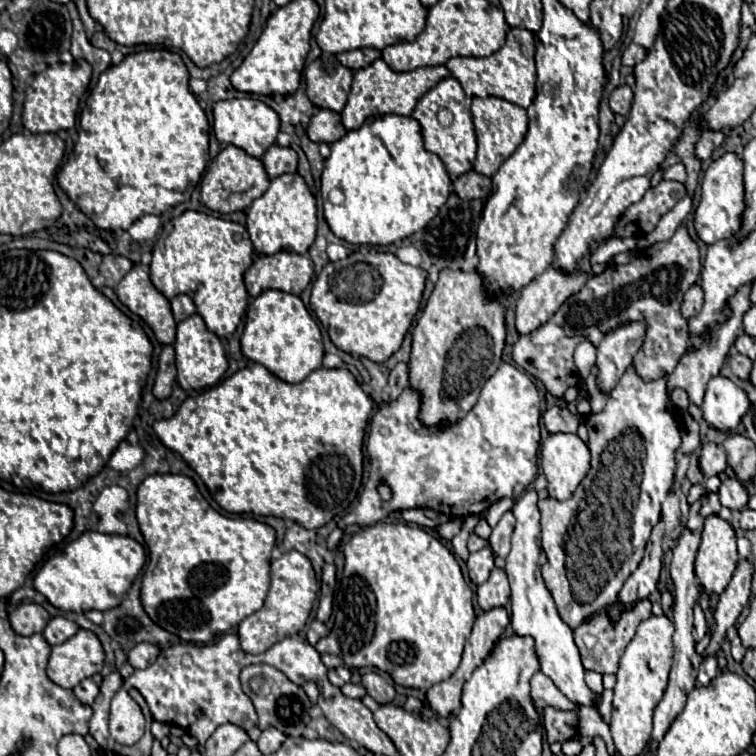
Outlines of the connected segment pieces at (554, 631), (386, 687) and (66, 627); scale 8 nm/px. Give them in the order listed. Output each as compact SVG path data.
M528 488L520 498L516 498L516 504L512 508L516 516L516 528L512 534L512 550L506 556L506 568L504 568L510 580L510 588L512 588L510 624L516 634L532 636L536 640L536 654L540 658L540 670L556 684L556 688L570 702L578 706L596 706L600 700L600 694L596 694L594 690L586 686L584 666L580 662L580 652L578 652L578 646L574 644L572 630L558 616L554 600L540 576L540 566L546 562L546 558L540 546L540 512L538 512L536 502L538 502L538 492L534 488Z
M366 672L362 676L362 684L368 690L368 694L372 698L376 698L380 704L388 704L396 696L394 686L382 674L378 674L378 672Z
M56 616L56 618L52 618L52 620L48 622L48 626L44 628L42 636L46 638L46 642L48 642L50 646L54 646L54 644L66 642L66 640L72 638L78 630L80 630L78 624L74 624L72 620L66 620L66 618L62 618L62 616Z

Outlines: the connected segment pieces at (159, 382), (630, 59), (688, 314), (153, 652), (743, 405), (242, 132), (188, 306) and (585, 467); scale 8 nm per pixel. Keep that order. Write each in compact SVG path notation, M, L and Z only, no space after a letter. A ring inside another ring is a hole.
M164 346L162 354L160 354L160 362L158 362L158 374L156 374L156 382L152 388L152 394L158 400L166 400L172 394L172 384L176 378L176 364L174 364L174 348L172 346Z
M630 44L630 46L624 50L624 54L622 54L622 64L634 68L634 66L640 64L644 58L646 58L644 48L640 48L640 46L636 46L636 44Z
M694 284L694 286L684 294L684 302L682 302L682 316L684 316L686 320L690 320L690 318L694 318L696 314L700 314L702 306L704 306L704 292L702 292L702 288L700 288L700 286L696 286L696 284Z
M142 642L140 646L134 646L130 652L128 652L128 662L134 666L134 668L148 668L156 656L158 656L158 646L154 644L148 644L148 642Z
M724 376L710 380L700 406L704 420L720 432L734 432L748 408L750 400L746 392Z
M234 98L234 100L220 100L214 104L214 134L220 144L232 144L254 158L262 158L264 152L276 142L276 134L280 130L278 114L268 108L264 102L254 98Z
M186 294L174 296L170 300L170 306L172 306L172 314L174 314L174 320L176 322L182 322L184 318L188 318L188 316L192 316L196 312L196 306L194 306L192 298L186 296Z
M550 434L540 448L540 464L548 478L548 494L556 500L568 500L590 470L590 452L578 434Z

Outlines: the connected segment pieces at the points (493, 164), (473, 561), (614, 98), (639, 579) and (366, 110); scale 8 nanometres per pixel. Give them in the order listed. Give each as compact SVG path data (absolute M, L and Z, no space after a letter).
M474 98L472 100L472 120L474 120L474 130L476 130L476 138L478 138L478 152L476 152L476 160L474 160L474 170L478 174L484 176L494 176L496 170L500 168L500 164L520 146L520 142L526 136L526 128L528 128L528 118L526 118L526 110L506 102L502 98Z
M482 548L478 552L472 552L470 558L468 558L468 562L466 562L466 566L468 566L470 580L476 586L482 584L482 582L486 582L488 576L490 576L490 572L492 572L492 568L494 568L494 554L492 554L492 550L490 548Z
M618 86L612 94L610 94L610 108L616 114L628 116L630 108L632 108L632 88L630 86Z
M658 522L652 530L652 536L646 544L646 554L640 562L640 566L630 574L630 578L624 582L620 594L618 594L618 602L606 610L610 622L618 622L620 614L636 604L638 600L648 598L658 584L658 576L662 570L662 534L664 534L664 522Z
M380 58L372 62L368 68L354 72L352 90L348 96L348 102L342 110L342 124L346 130L358 130L366 118L376 114L398 114L398 116L410 116L418 98L424 96L432 86L436 86L442 78L450 76L446 66L432 66L432 68L416 68L412 72L394 72L386 66L386 62Z

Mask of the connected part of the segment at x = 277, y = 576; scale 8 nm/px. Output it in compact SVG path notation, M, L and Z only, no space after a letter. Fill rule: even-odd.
M296 550L284 552L280 558L272 560L270 580L272 582L270 582L268 596L264 600L264 606L252 616L244 618L238 626L238 638L240 638L242 650L250 654L260 654L270 646L274 646L276 642L298 634L304 628L318 594L318 580L312 570L312 564L304 554Z

